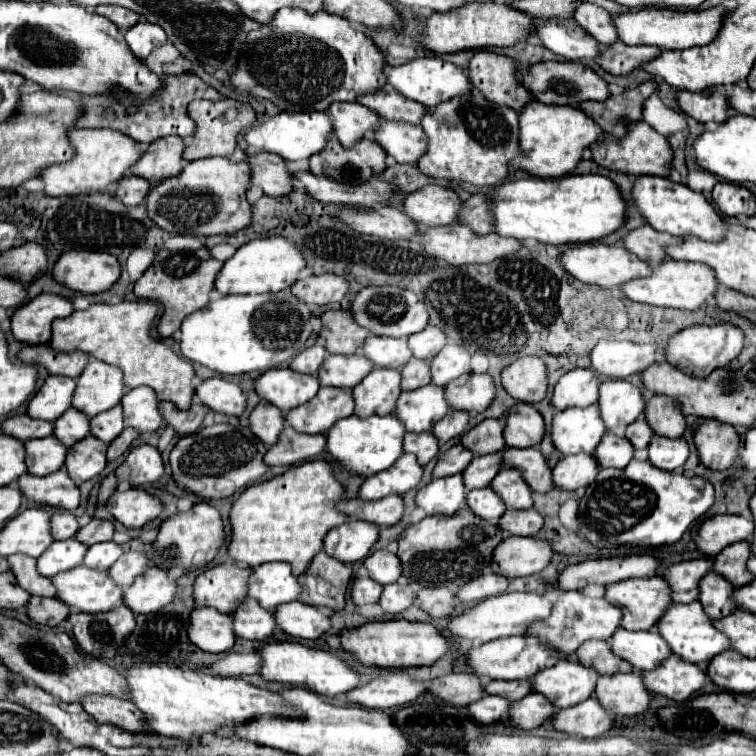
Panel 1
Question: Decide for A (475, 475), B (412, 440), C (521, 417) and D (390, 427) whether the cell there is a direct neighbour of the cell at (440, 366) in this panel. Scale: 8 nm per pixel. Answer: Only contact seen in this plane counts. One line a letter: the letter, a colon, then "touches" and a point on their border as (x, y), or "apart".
A: apart
B: apart
C: apart
D: apart

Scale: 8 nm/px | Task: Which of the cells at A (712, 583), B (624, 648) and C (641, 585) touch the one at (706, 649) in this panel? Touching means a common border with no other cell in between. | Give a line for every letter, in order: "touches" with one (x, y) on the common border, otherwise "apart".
A: touches (704, 610)
B: touches (665, 639)
C: touches (664, 615)

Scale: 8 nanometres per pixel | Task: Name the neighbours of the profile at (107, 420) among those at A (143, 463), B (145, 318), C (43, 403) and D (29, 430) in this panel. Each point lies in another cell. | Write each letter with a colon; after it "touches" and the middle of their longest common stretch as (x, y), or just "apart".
A: apart
B: apart
C: apart
D: apart

